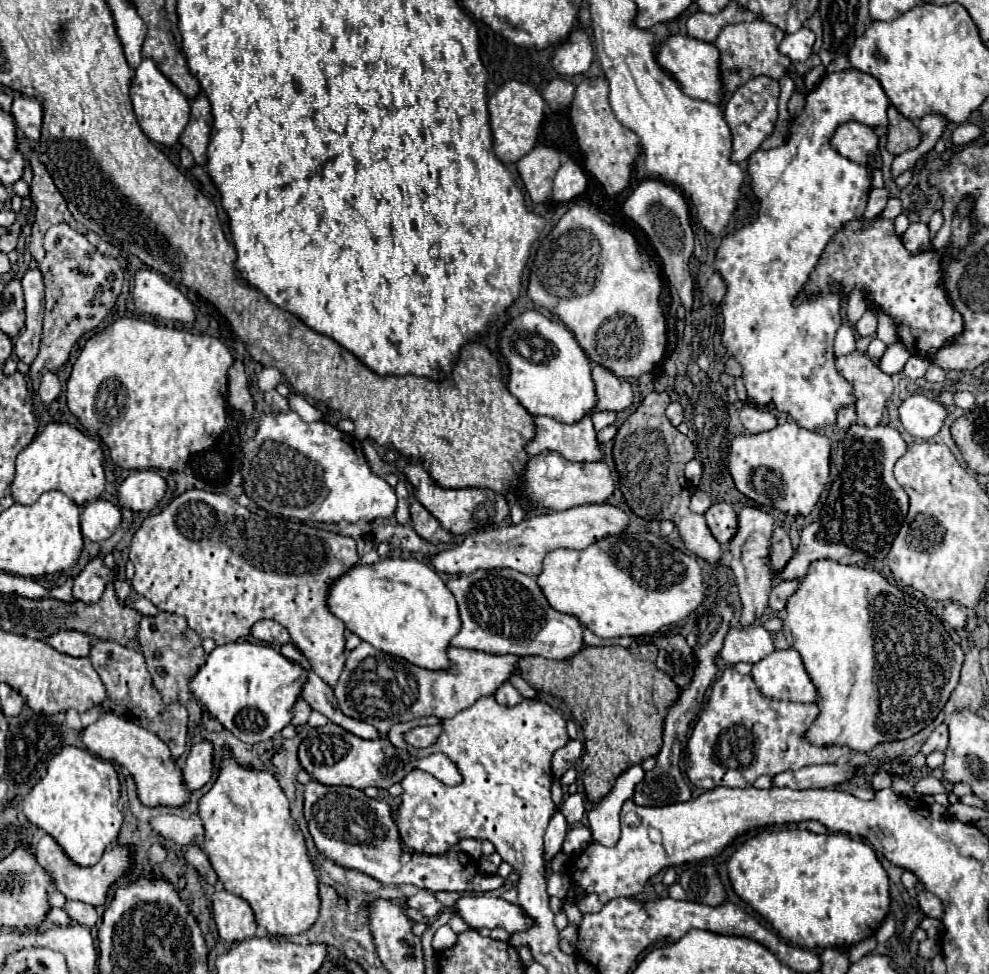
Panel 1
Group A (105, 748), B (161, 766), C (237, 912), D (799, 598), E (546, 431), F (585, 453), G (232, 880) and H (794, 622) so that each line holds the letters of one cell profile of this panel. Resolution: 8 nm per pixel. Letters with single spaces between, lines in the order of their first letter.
A B
C
D H
E F
G

